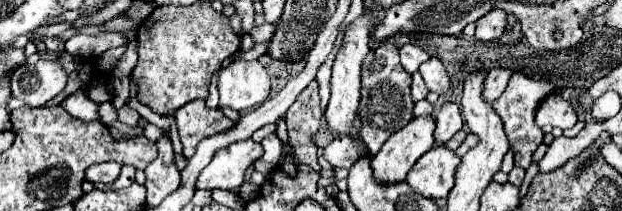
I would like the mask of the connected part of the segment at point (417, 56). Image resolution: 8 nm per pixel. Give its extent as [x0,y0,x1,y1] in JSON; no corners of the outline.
[400,45,430,75]

